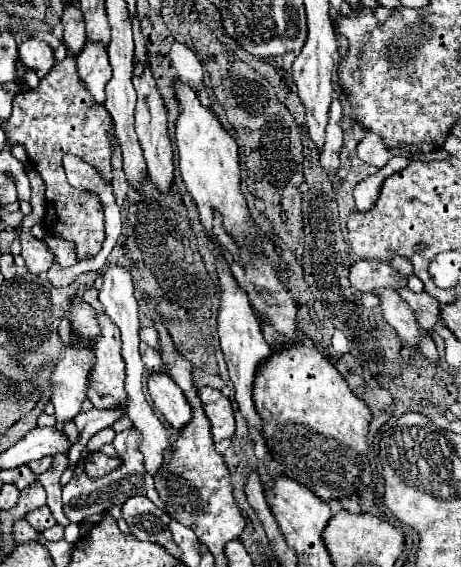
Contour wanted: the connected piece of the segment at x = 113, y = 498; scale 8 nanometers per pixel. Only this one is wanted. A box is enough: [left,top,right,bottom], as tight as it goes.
[62,430,164,522]

